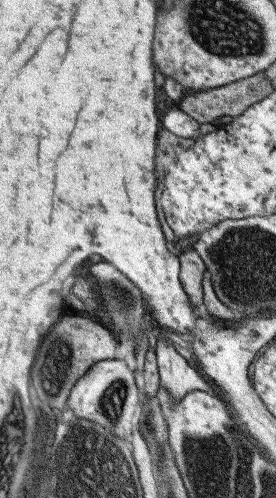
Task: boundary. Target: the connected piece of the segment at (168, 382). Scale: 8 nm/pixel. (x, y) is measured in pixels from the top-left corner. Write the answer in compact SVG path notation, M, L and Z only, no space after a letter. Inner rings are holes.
M164 334L157 337L157 364L160 375L160 388L166 388L171 393L171 400L179 402L184 395L194 390L216 395L214 383L200 375L192 368L186 359L176 352L174 345Z

